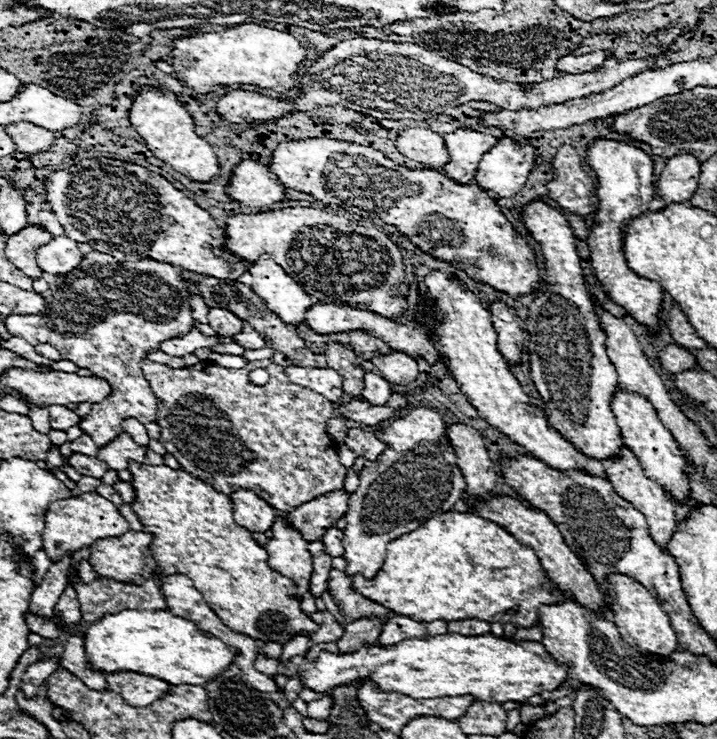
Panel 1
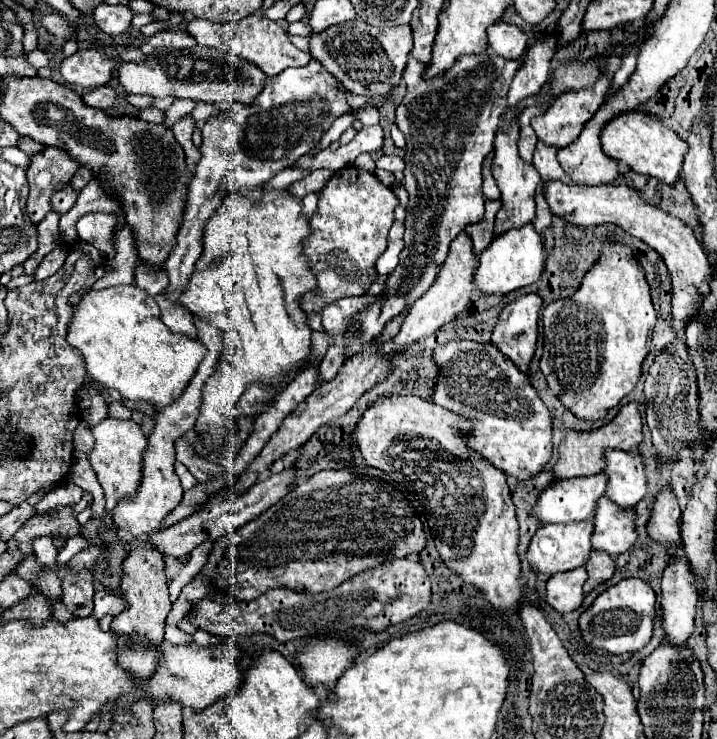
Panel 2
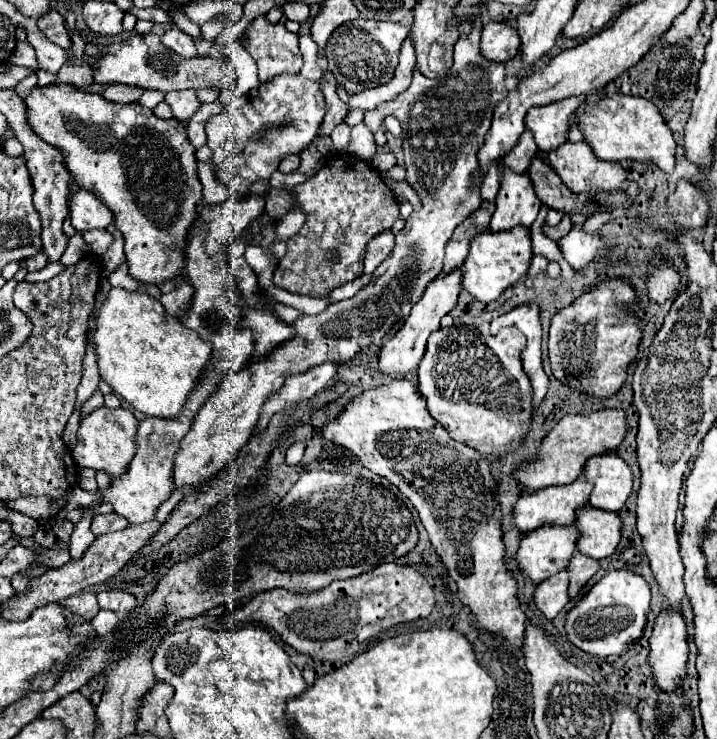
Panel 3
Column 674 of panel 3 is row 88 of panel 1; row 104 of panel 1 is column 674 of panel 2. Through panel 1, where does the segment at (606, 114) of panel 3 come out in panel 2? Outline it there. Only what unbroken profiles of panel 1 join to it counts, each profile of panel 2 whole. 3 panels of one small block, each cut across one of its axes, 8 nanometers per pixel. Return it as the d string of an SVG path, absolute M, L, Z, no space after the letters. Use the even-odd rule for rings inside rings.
M640 110L622 114L622 118L614 118L612 122L608 122L602 130L602 148L610 158L628 164L630 170L658 178L664 184L674 184L680 178L684 154L688 152L688 144L684 138L666 128L658 118L642 114Z

